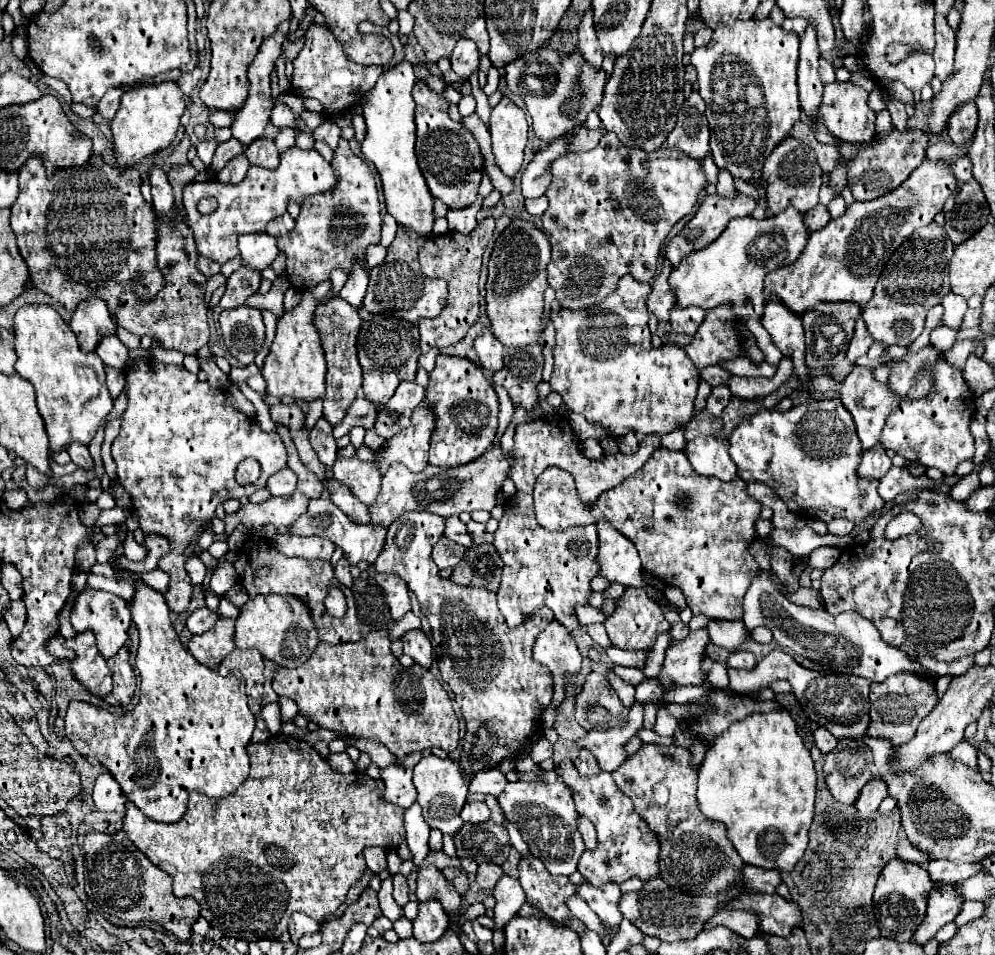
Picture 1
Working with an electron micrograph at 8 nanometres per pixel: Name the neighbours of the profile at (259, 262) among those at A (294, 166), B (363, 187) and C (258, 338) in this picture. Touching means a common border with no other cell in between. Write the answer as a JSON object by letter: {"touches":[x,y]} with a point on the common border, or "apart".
{"A":{"touches":[243,234]},"B":{"touches":[277,245]},"C":"apart"}

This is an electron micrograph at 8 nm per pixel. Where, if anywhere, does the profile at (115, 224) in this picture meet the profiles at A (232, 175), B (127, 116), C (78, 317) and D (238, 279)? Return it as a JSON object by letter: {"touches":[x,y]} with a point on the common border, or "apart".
{"A":"apart","B":{"touches":[123,169]},"C":{"touches":[98,298]},"D":"apart"}

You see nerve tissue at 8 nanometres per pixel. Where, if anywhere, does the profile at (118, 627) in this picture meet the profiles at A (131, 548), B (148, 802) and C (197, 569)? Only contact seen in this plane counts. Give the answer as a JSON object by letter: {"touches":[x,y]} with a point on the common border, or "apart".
{"A":"apart","B":{"touches":[130,614]},"C":"apart"}

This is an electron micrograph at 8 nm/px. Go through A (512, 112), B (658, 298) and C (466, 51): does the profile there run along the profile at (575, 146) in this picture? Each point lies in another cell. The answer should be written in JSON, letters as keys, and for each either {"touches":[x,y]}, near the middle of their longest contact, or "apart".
{"A":"apart","B":"apart","C":"apart"}

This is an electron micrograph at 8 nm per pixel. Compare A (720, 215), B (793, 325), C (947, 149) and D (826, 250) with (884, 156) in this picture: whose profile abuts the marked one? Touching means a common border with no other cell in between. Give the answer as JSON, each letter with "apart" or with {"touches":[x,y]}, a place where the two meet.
{"A":"apart","B":"apart","C":{"touches":[925,151]},"D":{"touches":[895,188]}}

